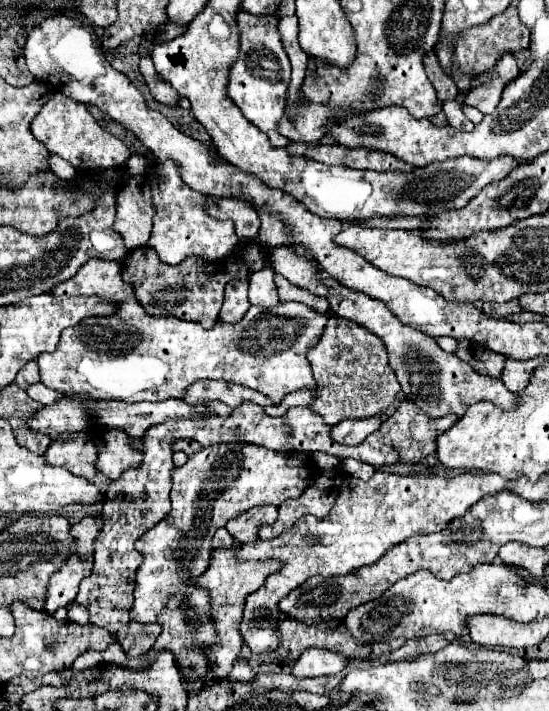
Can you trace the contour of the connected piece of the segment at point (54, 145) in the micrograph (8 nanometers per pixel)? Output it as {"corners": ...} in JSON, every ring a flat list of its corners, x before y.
{"corners":[[55,92,49,98,49,102,41,108,41,112,31,122,31,132,39,142,47,146,51,154,61,156,75,170,123,166,131,156,129,148,119,138,115,138,111,132,107,132,95,122,95,118,91,116,85,104,79,104,69,96,63,96,61,92]]}

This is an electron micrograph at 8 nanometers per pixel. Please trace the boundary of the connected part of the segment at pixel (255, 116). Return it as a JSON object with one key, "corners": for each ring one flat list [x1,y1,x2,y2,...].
{"corners":[[241,10,237,14,237,26,239,26,239,58,229,70,229,84,227,84,227,96,239,106,243,116,255,124,261,132,265,132,275,148,285,148,289,140,279,134,279,120,283,116,285,108,285,94,289,86,291,76,291,64,287,60,287,54,283,50,279,32,277,32,277,16,269,14,249,14]]}

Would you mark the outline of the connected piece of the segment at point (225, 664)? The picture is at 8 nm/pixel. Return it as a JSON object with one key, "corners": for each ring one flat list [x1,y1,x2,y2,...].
{"corners":[[233,540,231,548,213,550,209,568,199,578,193,580,197,586,203,586,203,588,207,588,211,592,213,620,215,620,215,628,217,628,217,634,219,634,221,642,211,646,211,648,205,648,205,650,207,650,209,660,215,664,215,674,211,674,215,678,227,676,231,672,231,666,233,666,235,658,239,656,239,650,241,650,241,644,243,644,243,638,239,636,239,620,243,618,243,604,245,604,247,596,251,592,259,590,265,584,267,576,277,572,283,566,283,562,279,562,279,560,255,560,255,562,239,560,237,558,239,546,241,544,237,540]]}

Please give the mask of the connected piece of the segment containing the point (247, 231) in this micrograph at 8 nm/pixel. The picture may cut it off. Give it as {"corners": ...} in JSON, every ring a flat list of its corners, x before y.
{"corners":[[211,198,207,200,207,210,219,220,233,220,235,232,241,240,253,240,259,232,259,214,245,200,235,198]]}

